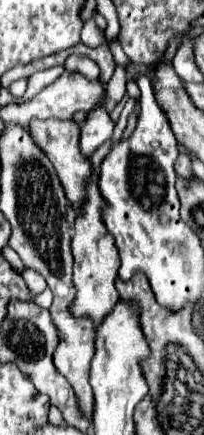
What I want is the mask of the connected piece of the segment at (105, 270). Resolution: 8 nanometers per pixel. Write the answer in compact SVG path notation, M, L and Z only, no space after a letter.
M94 174L94 182L90 182L90 190L86 196L86 206L82 210L82 218L76 220L74 238L72 238L72 254L74 254L74 288L76 296L70 304L70 314L74 318L90 318L94 326L100 326L102 320L112 312L116 302L120 300L120 294L114 286L114 280L118 276L120 258L118 250L114 246L114 238L106 234L106 228L102 226L100 208L104 206L102 196L98 194L98 176Z

